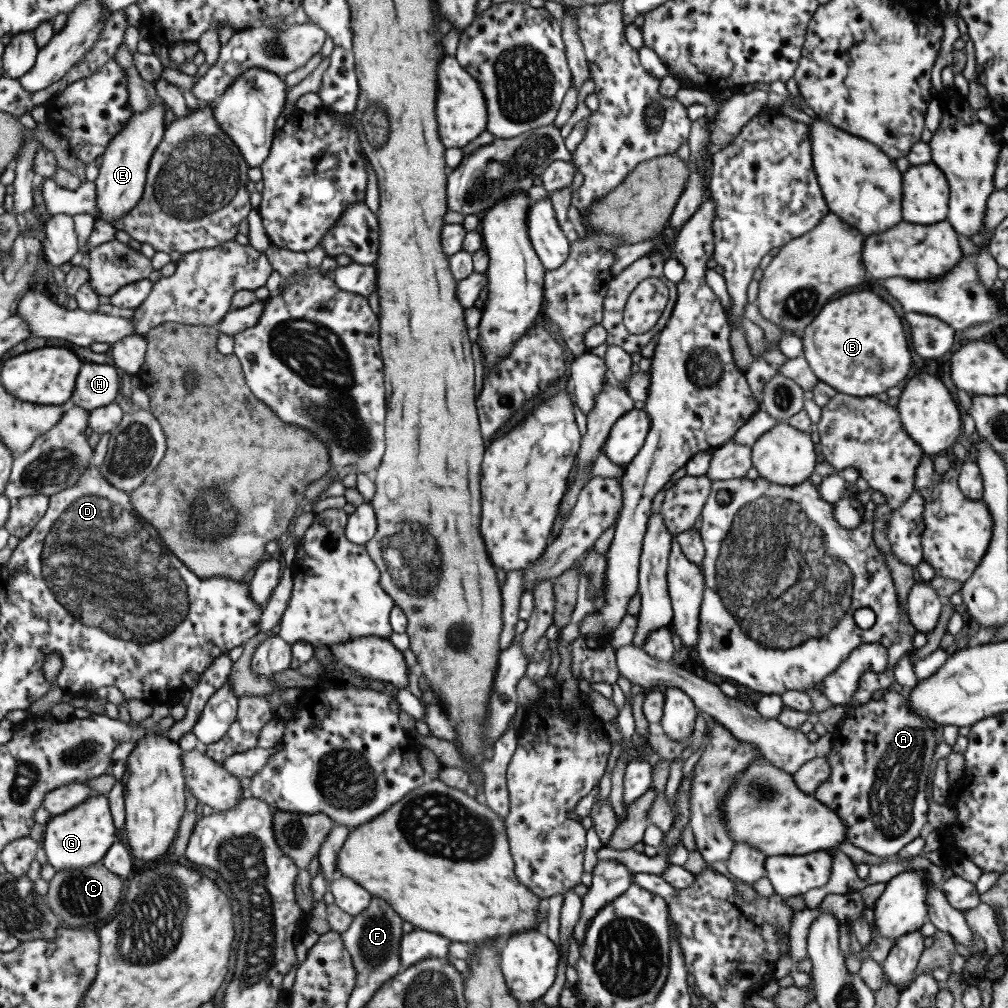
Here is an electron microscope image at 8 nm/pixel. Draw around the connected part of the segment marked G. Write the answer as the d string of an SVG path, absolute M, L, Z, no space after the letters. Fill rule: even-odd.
M102 794L90 795L81 805L62 814L52 815L45 825L42 846L47 862L56 870L86 868L100 863L108 849L121 838L113 823L107 795Z

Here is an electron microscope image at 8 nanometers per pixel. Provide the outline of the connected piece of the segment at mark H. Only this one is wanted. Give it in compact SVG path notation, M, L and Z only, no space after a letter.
M84 362L70 400L86 412L117 402L121 394L120 374L114 364Z

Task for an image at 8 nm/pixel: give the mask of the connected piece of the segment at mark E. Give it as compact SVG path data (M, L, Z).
M158 97L144 112L134 112L125 127L107 144L102 154L99 175L94 181L97 186L98 219L110 222L125 217L143 199L148 165L167 127L164 122L165 106L164 99Z

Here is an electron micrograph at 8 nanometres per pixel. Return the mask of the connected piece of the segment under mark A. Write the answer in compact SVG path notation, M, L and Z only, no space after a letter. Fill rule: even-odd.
M888 690L882 699L849 710L844 724L832 740L836 747L826 756L831 766L830 776L812 795L842 818L846 823L847 840L854 846L880 858L896 856L906 844L926 831L929 802L924 790L934 768L934 726L911 710L906 692Z

